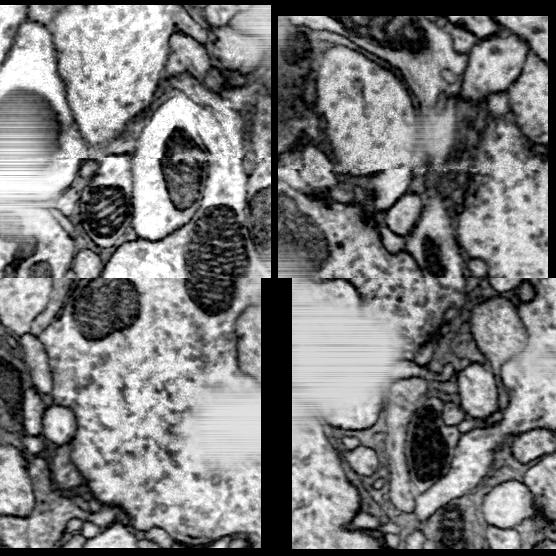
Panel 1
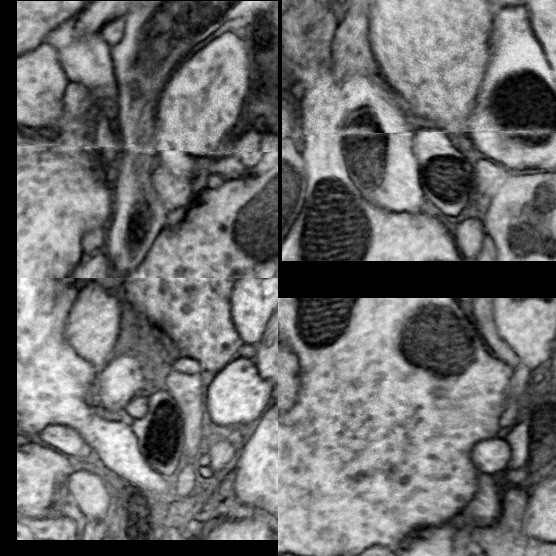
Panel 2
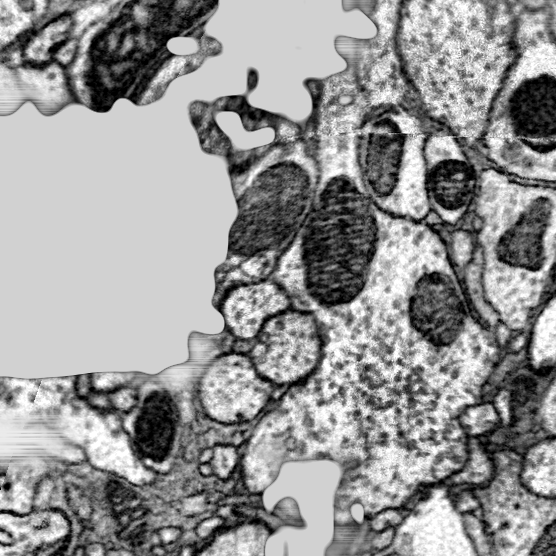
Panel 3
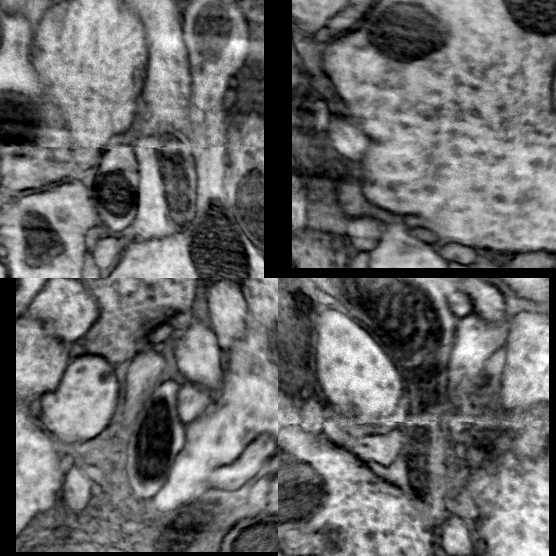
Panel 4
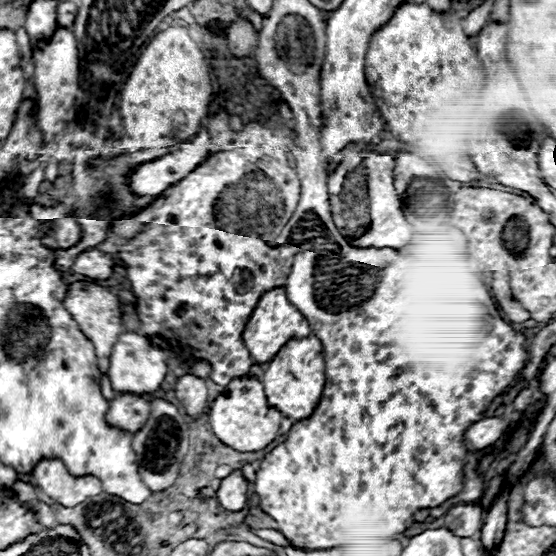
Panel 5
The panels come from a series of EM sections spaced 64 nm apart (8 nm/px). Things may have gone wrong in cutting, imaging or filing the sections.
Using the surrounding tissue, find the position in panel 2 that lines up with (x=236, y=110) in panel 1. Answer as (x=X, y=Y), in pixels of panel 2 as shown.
(x=308, y=89)

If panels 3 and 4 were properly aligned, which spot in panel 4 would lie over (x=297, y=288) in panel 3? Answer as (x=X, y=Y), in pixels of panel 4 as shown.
(x=27, y=287)

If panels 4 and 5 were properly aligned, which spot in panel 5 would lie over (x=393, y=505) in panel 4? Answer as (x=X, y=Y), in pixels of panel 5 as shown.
(x=174, y=242)

